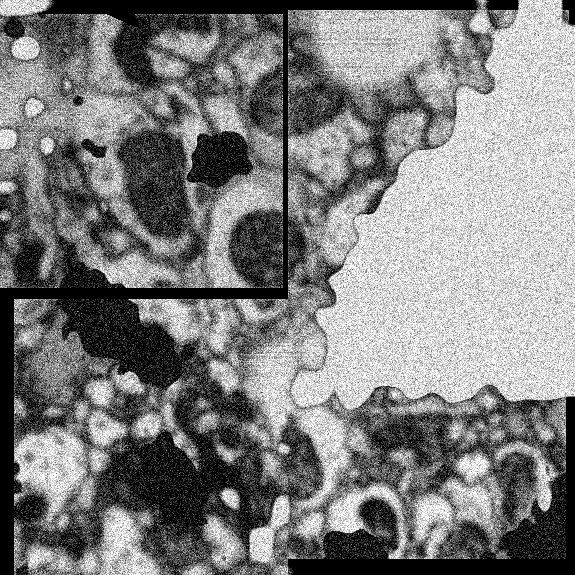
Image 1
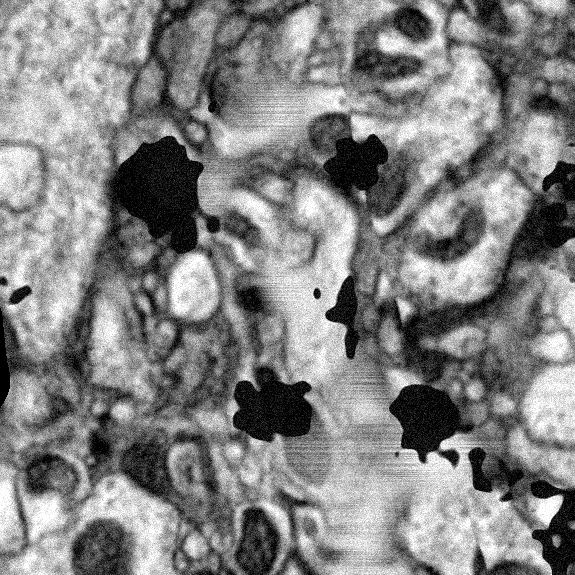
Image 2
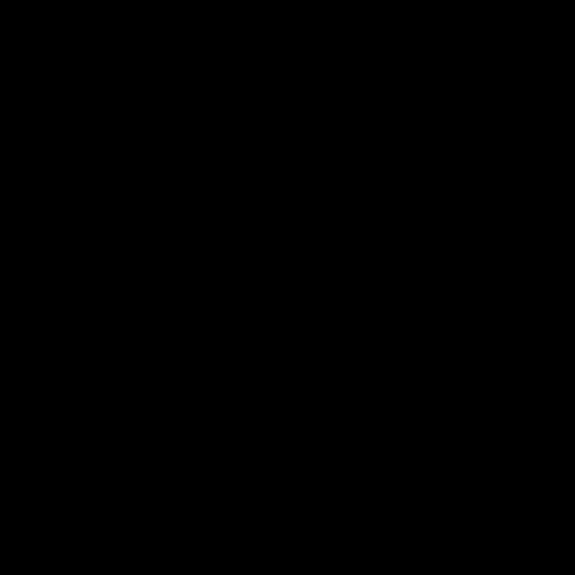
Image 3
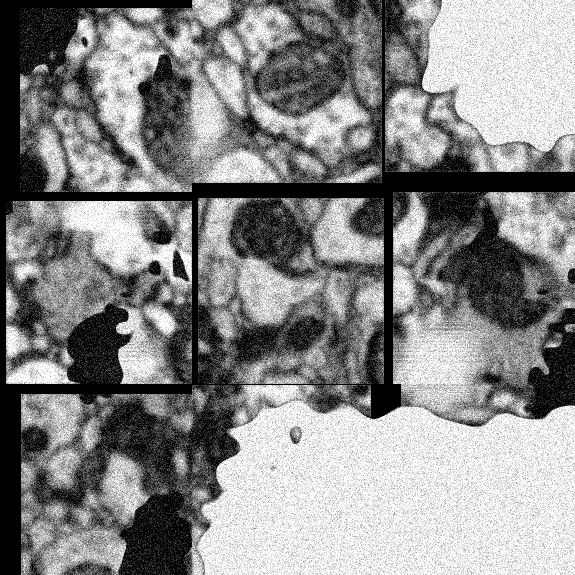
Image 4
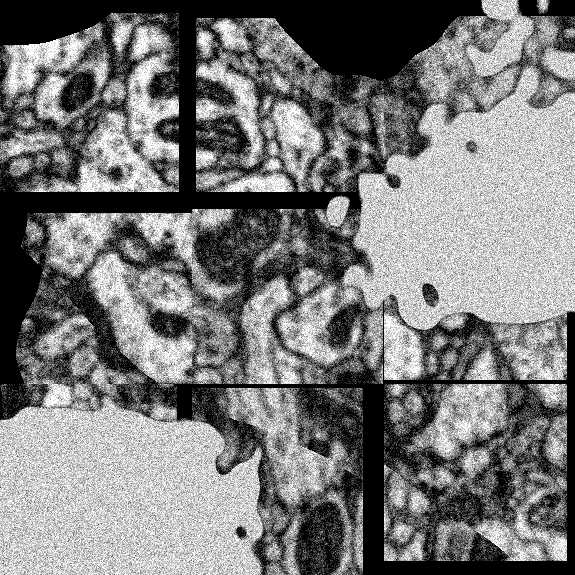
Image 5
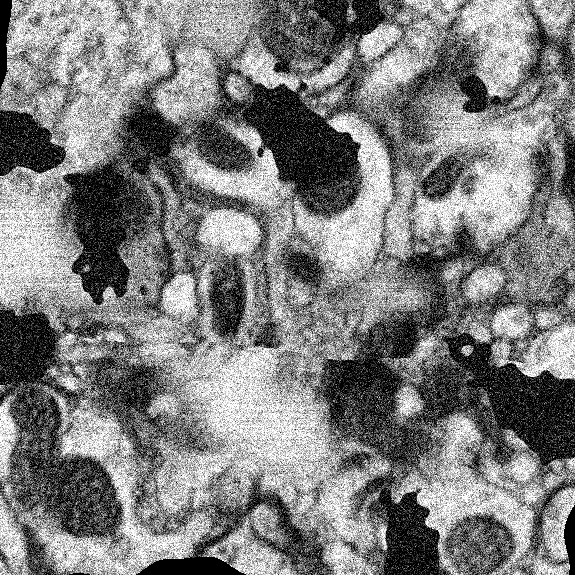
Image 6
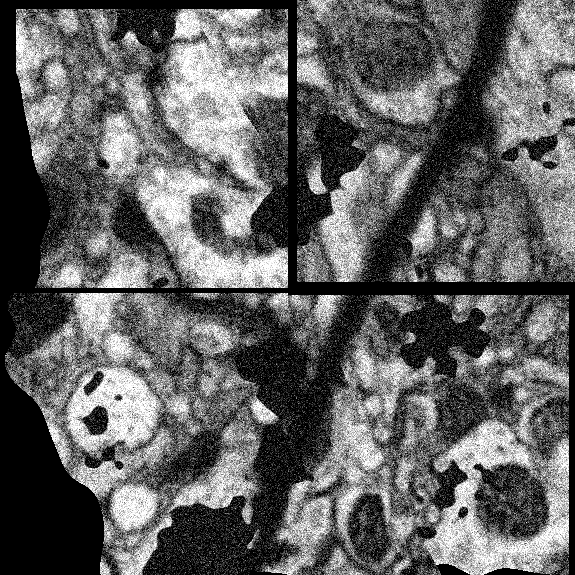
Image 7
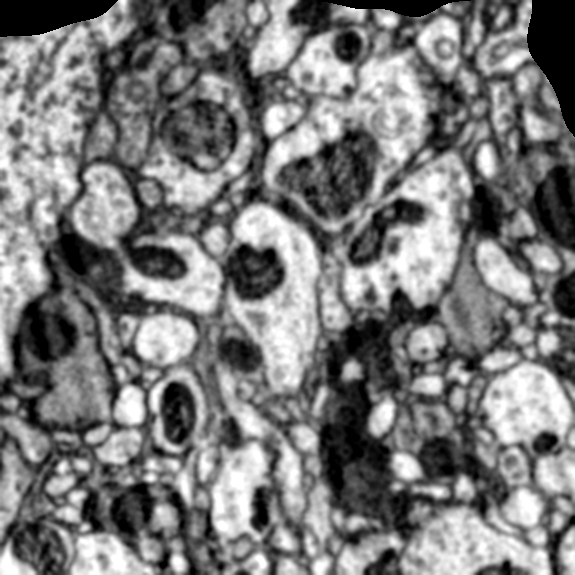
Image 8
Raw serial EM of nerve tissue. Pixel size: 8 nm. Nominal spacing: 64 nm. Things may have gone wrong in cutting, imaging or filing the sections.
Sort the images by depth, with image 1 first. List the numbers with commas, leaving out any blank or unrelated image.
1, 4, 6, 8, 7, 2, 5

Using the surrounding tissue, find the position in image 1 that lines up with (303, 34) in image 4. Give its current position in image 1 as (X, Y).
(297, 59)

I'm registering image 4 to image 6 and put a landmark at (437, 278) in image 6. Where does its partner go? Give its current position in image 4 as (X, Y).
(175, 327)

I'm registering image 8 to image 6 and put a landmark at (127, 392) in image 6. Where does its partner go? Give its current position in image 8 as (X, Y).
(126, 512)

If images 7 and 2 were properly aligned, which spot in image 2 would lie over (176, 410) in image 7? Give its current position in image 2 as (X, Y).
(504, 411)

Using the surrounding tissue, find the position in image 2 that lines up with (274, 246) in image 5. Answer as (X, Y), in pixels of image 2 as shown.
(316, 156)

